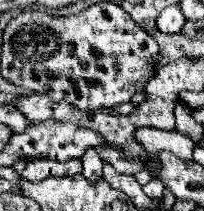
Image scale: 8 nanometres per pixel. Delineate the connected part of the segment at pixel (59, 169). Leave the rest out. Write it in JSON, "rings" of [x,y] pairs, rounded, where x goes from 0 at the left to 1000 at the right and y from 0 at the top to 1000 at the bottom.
{"rings":[[[157,758],[127,777],[118,815],[98,825],[108,853],[147,863],[206,863],[255,834],[353,834],[402,815],[392,758],[324,758],[324,768],[265,768],[265,758]]]}

